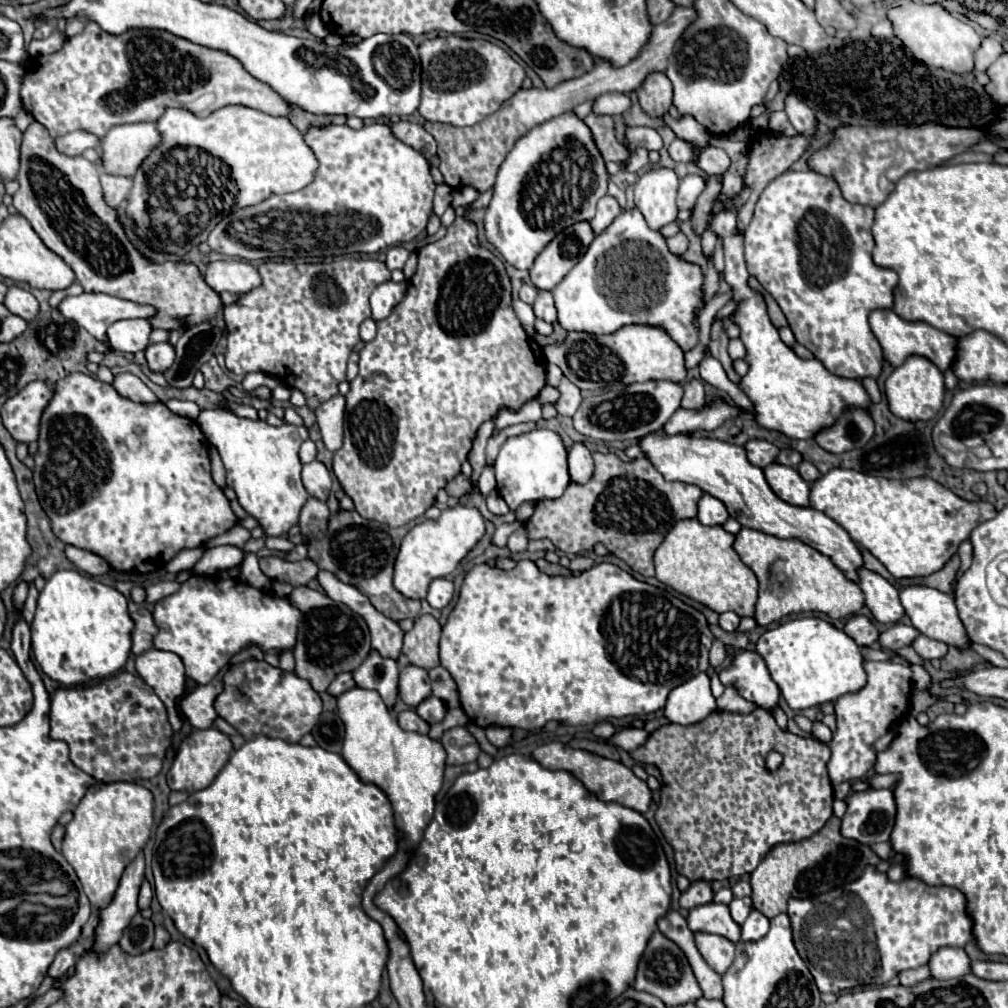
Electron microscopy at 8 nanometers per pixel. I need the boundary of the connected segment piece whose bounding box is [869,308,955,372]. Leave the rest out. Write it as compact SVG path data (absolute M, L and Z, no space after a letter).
M879 308L879 310L873 310L869 314L869 326L875 334L875 338L879 340L881 344L881 350L883 350L883 360L889 362L891 366L899 366L903 364L903 360L907 360L907 356L911 354L919 354L919 356L927 356L941 372L949 370L951 362L953 362L953 354L955 354L955 338L945 334L945 332L939 332L937 328L931 328L929 324L925 322L909 322L909 320L903 320L899 318L893 310L889 308Z

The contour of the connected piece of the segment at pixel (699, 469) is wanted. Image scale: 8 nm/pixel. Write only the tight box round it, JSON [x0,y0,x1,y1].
[639,432,863,580]

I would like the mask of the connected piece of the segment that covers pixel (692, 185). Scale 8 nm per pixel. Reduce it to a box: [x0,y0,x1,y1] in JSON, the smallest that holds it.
[677,174,705,208]

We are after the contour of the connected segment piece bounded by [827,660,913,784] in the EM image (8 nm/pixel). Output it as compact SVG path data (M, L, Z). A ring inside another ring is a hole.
M891 660L883 662L867 662L867 686L855 694L845 694L835 702L837 730L829 744L831 760L829 760L829 776L833 784L861 780L869 770L875 768L877 752L873 750L873 742L887 734L895 724L901 724L909 716L911 706L911 668L905 664L895 664Z

